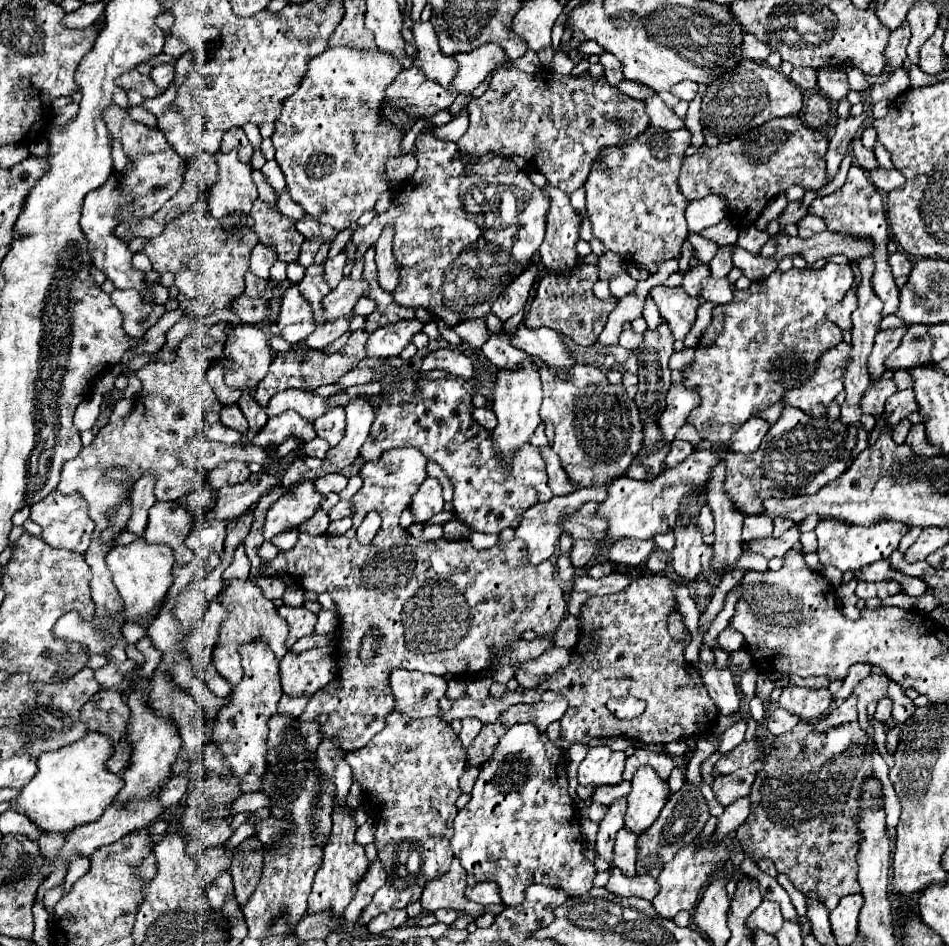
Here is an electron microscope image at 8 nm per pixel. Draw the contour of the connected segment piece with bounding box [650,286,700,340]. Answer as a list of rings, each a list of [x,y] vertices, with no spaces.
[[[656,286],[650,290],[650,296],[658,304],[660,314],[668,320],[668,326],[676,340],[684,340],[696,322],[696,310],[700,306],[700,298],[690,298],[682,288],[670,290]]]

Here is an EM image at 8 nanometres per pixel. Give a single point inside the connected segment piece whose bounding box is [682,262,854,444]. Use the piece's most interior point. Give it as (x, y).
(766, 340)

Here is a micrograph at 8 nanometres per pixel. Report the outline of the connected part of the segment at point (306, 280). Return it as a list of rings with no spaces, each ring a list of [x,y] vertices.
[[[322,264],[306,268],[306,276],[300,282],[300,292],[312,304],[316,326],[322,326],[324,324],[324,318],[322,318],[322,304],[320,302],[330,292],[328,282],[324,280],[324,266]]]

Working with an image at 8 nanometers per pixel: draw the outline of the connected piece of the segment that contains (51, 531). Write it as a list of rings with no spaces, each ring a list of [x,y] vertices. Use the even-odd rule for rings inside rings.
[[[54,490],[42,502],[32,506],[30,518],[38,526],[42,526],[42,540],[54,548],[66,548],[66,550],[84,554],[90,546],[94,522],[90,520],[86,510],[86,500],[80,494],[64,496],[58,490]]]

